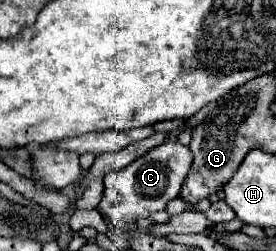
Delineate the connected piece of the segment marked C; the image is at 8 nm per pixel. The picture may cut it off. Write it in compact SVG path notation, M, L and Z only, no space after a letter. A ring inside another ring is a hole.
M167 141L143 157L135 159L131 165L113 171L105 177L105 193L103 201L99 203L99 211L121 231L121 233L137 233L139 217L149 217L155 211L165 211L165 205L179 197L179 189L189 173L191 157L189 149L179 141Z

